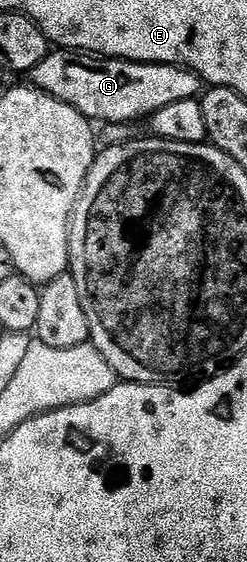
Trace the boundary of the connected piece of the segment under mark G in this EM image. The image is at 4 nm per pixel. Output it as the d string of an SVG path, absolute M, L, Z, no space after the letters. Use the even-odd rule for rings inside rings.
M62 48L48 52L45 60L29 71L29 78L35 89L69 104L95 124L135 124L138 118L150 119L161 108L177 104L177 100L199 98L205 86L203 79L186 66L124 62L122 58L101 58Z

